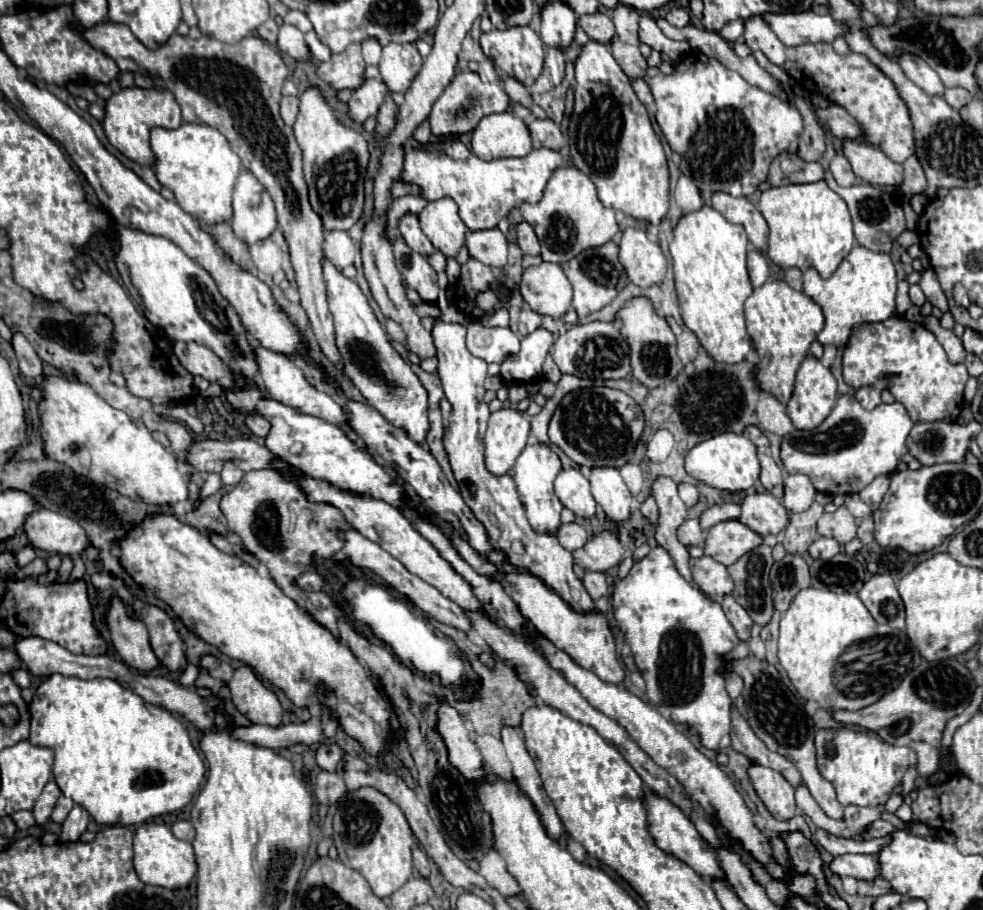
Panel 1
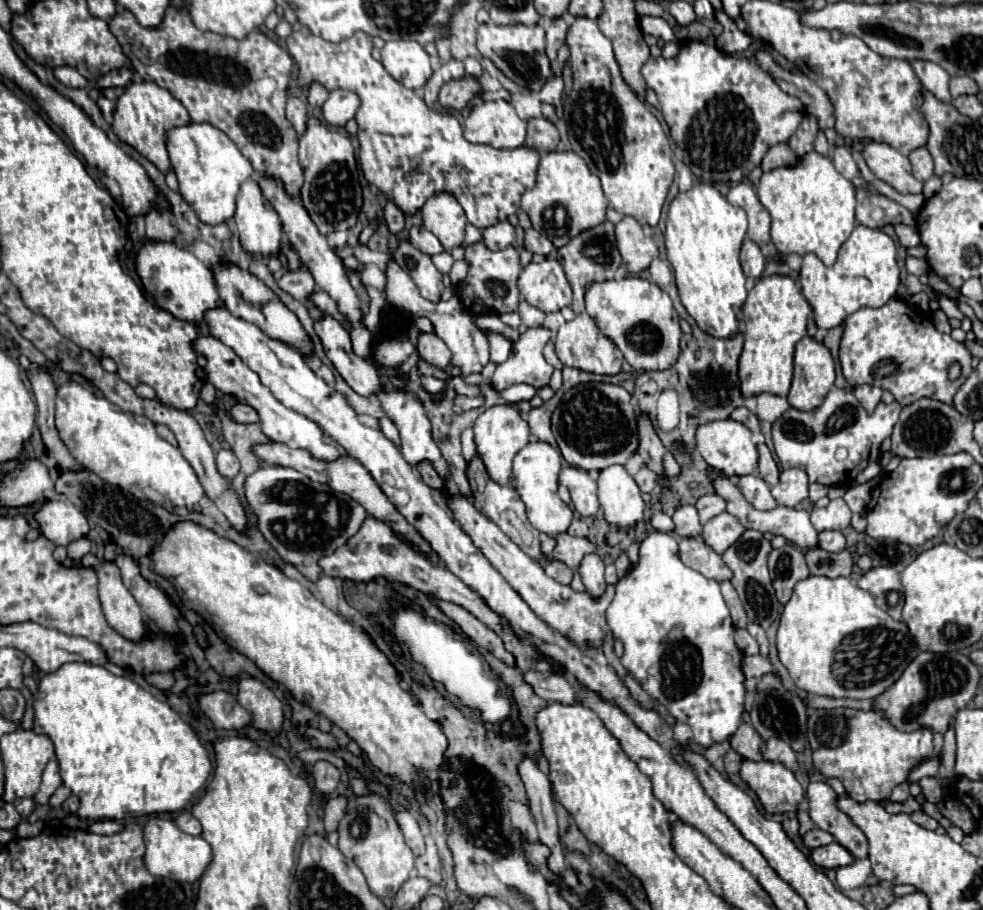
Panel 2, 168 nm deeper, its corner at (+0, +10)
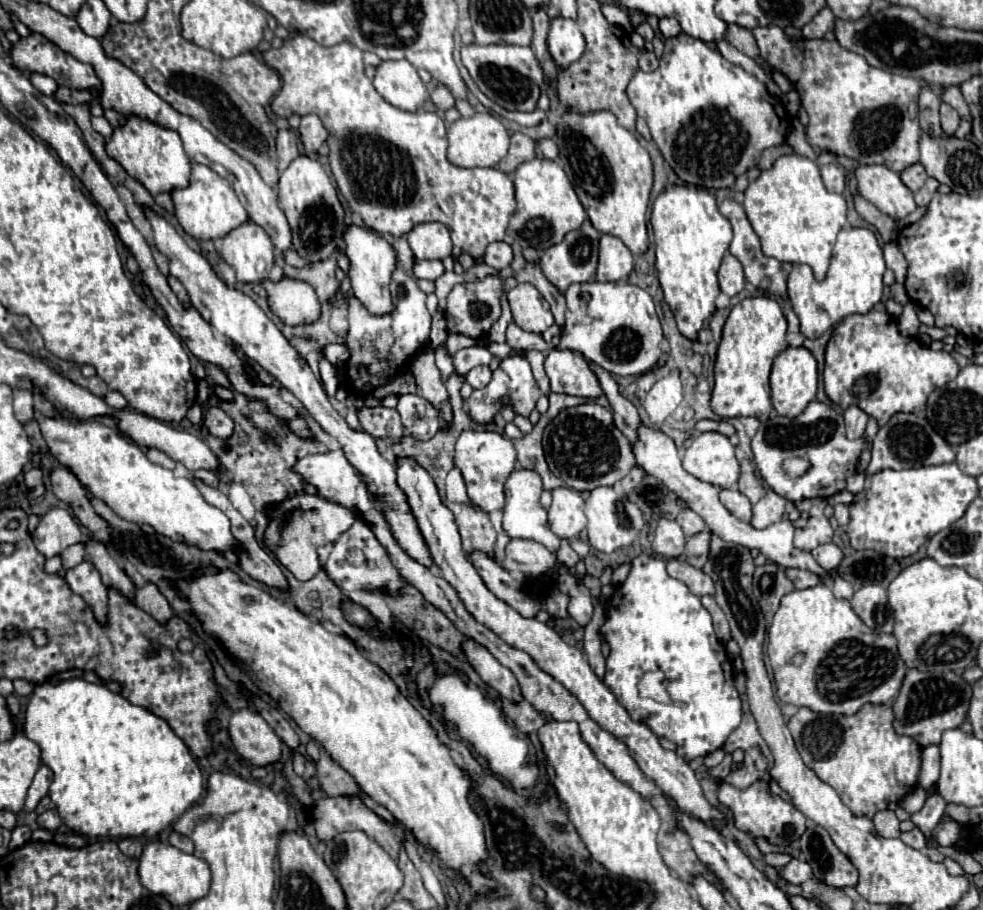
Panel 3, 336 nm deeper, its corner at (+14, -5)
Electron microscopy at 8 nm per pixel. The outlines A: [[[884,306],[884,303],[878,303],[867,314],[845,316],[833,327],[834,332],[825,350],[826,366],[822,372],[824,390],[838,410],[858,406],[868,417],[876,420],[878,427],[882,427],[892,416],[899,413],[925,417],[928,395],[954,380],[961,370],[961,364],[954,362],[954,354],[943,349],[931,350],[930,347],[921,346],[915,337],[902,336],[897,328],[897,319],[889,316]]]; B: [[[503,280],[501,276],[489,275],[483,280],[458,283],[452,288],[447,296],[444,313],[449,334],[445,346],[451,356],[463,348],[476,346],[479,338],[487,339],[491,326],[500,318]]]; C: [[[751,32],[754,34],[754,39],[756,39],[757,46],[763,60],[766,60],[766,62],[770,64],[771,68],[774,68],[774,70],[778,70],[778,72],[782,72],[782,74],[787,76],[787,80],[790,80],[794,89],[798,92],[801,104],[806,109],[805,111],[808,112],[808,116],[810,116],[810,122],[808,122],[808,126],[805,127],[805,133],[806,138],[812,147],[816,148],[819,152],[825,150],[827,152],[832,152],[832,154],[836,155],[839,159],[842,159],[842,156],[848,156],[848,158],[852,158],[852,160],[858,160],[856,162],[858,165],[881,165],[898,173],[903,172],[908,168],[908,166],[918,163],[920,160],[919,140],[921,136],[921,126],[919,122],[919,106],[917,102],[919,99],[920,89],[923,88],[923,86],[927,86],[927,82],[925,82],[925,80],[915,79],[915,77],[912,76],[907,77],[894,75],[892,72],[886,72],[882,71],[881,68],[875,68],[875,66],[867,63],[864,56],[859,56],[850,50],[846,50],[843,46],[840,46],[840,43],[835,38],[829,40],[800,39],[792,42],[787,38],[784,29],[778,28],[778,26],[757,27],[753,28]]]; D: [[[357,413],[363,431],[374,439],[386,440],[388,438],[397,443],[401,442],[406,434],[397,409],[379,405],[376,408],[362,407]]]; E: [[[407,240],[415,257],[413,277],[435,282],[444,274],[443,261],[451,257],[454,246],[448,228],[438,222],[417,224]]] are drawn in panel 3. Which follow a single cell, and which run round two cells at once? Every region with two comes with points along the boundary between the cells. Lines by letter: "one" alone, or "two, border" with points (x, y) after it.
A: one
B: two, border (449, 334), (463, 333), (476, 340)
C: one
D: one
E: two, border (415, 259), (440, 259), (442, 261)

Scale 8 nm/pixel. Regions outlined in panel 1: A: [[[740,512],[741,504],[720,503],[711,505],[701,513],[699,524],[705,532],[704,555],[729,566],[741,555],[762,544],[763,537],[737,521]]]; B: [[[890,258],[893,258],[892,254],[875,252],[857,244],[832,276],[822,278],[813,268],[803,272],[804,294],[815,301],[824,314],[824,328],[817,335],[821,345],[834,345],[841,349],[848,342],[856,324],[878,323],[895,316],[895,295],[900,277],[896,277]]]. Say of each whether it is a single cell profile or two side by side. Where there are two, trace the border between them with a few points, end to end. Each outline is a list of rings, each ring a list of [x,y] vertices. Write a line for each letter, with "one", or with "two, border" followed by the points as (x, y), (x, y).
A: two, border (736, 520), (722, 520), (705, 532)
B: one

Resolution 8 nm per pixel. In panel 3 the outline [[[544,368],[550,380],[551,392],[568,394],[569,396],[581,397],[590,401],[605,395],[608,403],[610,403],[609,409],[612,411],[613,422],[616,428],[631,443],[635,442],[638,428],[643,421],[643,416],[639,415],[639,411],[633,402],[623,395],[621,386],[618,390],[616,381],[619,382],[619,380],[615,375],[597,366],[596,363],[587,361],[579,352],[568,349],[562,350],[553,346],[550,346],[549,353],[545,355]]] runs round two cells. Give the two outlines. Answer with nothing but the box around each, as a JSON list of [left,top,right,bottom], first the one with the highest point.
[[544,346,603,401],[587,361,643,443]]

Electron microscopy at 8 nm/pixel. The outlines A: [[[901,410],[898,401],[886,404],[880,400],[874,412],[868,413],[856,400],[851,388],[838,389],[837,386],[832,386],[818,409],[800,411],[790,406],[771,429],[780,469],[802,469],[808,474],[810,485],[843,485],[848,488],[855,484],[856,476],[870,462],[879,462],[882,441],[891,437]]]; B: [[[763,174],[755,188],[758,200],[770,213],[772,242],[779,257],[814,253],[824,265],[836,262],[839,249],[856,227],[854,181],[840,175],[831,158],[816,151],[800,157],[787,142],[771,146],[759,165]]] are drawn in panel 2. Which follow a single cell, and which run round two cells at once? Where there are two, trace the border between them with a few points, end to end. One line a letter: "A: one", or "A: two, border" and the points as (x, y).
A: one
B: two, border (801, 157), (794, 165), (778, 166), (763, 172)

